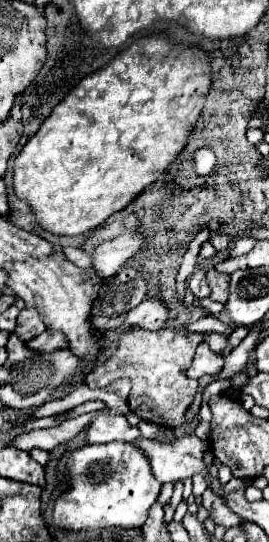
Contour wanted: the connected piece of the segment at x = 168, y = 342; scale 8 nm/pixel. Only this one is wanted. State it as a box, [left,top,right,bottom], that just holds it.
[86,328,204,428]

